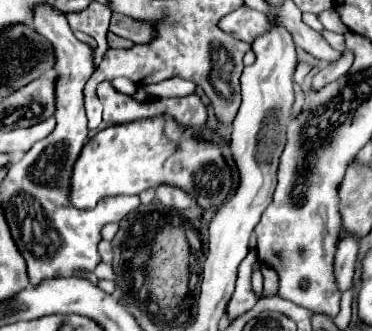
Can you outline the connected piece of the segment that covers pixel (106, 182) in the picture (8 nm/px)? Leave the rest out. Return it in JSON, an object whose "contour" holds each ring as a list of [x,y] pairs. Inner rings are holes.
{"contour":[[[168,117],[140,119],[106,127],[86,141],[72,169],[70,203],[76,209],[92,209],[104,197],[140,195],[144,189],[162,183],[182,187],[192,195],[218,195],[222,203],[232,189],[232,173],[218,143],[182,135],[182,127]]]}

